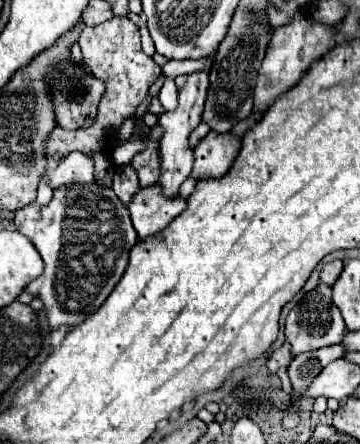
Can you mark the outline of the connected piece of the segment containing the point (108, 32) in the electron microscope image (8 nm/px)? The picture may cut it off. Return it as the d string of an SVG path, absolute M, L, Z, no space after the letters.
M112 17L100 25L94 27L84 27L80 41L78 41L86 65L98 75L98 79L104 81L106 91L98 107L98 119L92 127L88 129L78 129L78 131L66 131L66 129L56 129L50 135L48 141L48 157L50 159L60 159L62 155L70 151L82 151L86 155L92 155L94 149L104 149L110 151L116 131L122 127L122 121L126 117L134 117L136 107L140 101L148 95L150 85L160 77L162 69L154 63L152 57L144 55L140 47L140 31L134 21L128 17Z

